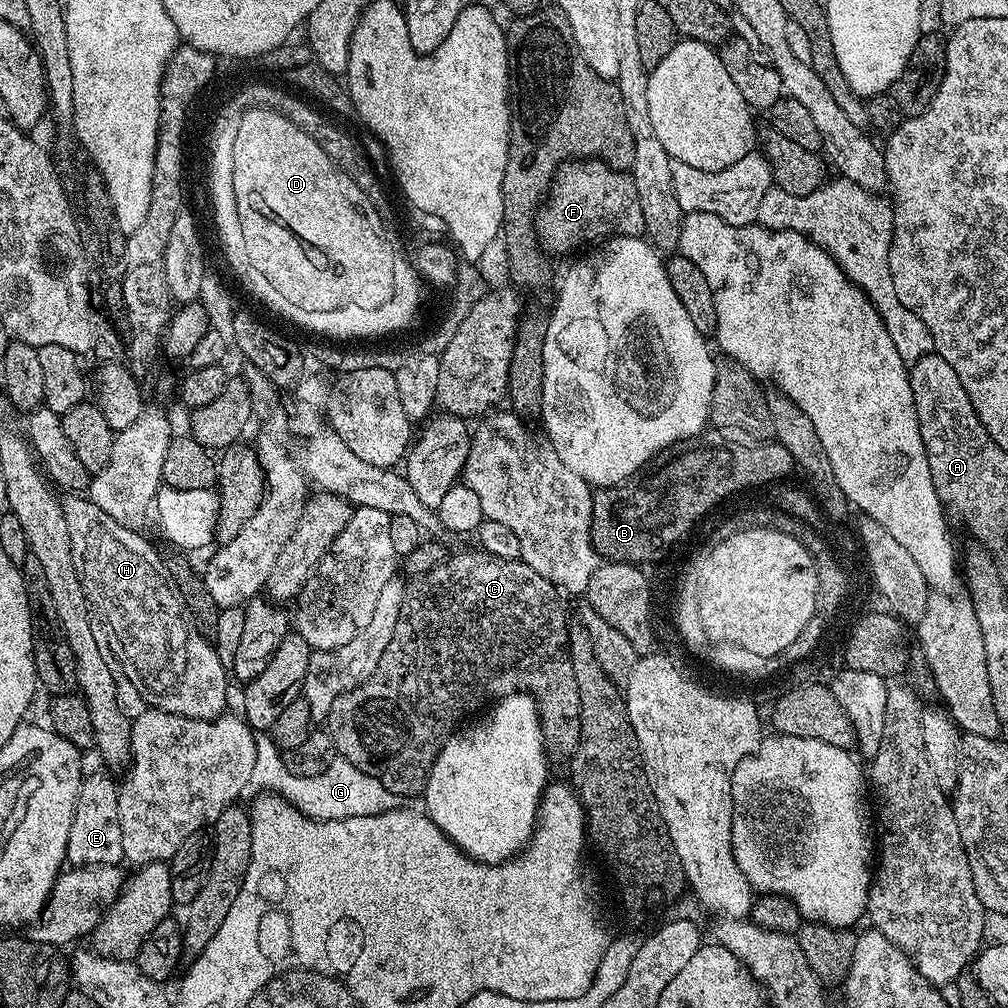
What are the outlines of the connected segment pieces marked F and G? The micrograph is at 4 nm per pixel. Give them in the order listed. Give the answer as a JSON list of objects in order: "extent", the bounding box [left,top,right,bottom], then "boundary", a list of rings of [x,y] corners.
[{"extent":[536,158,643,254],"boundary":[[[595,158],[563,164],[552,177],[546,203],[536,213],[536,238],[549,254],[579,253],[597,242],[611,240],[613,236],[640,236],[643,232],[642,202],[638,202],[638,186],[634,186],[631,175],[616,172]]]},{"extent":[248,735,398,820],"boundary":[[[271,735],[256,736],[257,758],[254,772],[250,776],[248,788],[256,794],[279,794],[287,803],[292,804],[299,812],[311,820],[345,820],[355,816],[373,816],[394,810],[398,806],[398,798],[378,778],[370,778],[370,774],[362,774],[358,766],[337,758],[317,776],[295,776],[286,770],[281,753],[272,742]]]}]

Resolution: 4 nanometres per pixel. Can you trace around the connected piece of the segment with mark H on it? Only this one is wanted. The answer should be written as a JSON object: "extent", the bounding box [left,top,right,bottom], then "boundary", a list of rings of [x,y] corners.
{"extent":[62,494,229,720],"boundary":[[[68,494],[63,497],[62,503],[66,527],[70,530],[70,550],[74,554],[74,566],[80,575],[82,590],[95,615],[108,629],[108,651],[120,663],[126,678],[134,682],[145,705],[198,720],[213,720],[223,716],[229,707],[229,673],[218,658],[215,647],[205,643],[192,627],[178,585],[169,578],[164,568],[164,556],[156,553],[155,546],[146,537],[140,536],[142,534],[139,531],[120,525],[89,498]]]}

